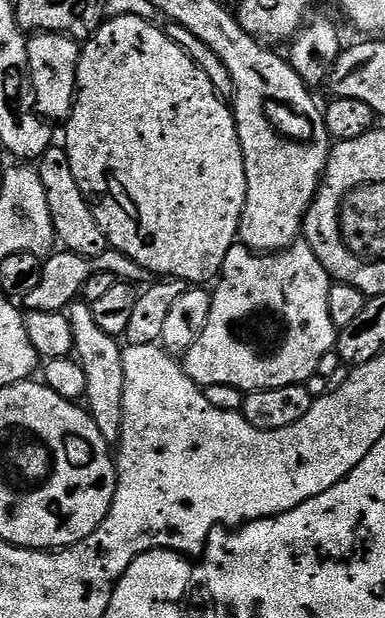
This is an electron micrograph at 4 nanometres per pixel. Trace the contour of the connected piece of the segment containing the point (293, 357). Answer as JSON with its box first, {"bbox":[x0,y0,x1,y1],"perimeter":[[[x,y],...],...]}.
{"bbox":[183,241,338,393],"perimeter":[[[298,241],[285,248],[284,251],[272,253],[258,253],[252,251],[250,247],[235,245],[227,253],[227,257],[223,261],[221,274],[216,280],[215,286],[217,288],[212,288],[211,291],[213,304],[211,305],[211,313],[207,317],[207,325],[203,325],[203,333],[195,341],[195,345],[191,345],[191,349],[186,351],[183,356],[185,371],[196,381],[198,387],[204,389],[211,385],[231,385],[240,389],[242,393],[248,393],[259,389],[286,387],[296,383],[305,385],[310,382],[309,378],[314,378],[317,375],[317,366],[323,357],[323,353],[334,350],[338,328],[334,327],[331,321],[331,313],[327,313],[327,293],[331,286],[329,274],[327,269],[323,269],[319,257],[315,257],[309,243]]]}

